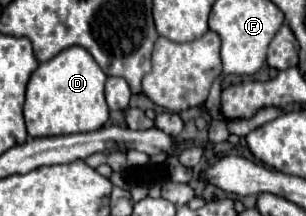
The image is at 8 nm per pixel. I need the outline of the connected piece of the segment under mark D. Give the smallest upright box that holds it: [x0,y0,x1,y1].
[25,47,109,137]

